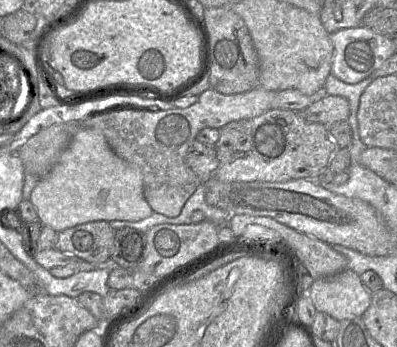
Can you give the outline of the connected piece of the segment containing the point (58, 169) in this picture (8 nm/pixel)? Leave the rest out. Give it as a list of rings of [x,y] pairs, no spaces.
[[[95,129],[79,130],[50,173],[38,180],[30,202],[38,213],[38,221],[56,232],[94,221],[140,221],[154,212],[144,196],[140,168],[120,158],[109,146],[103,134]]]

